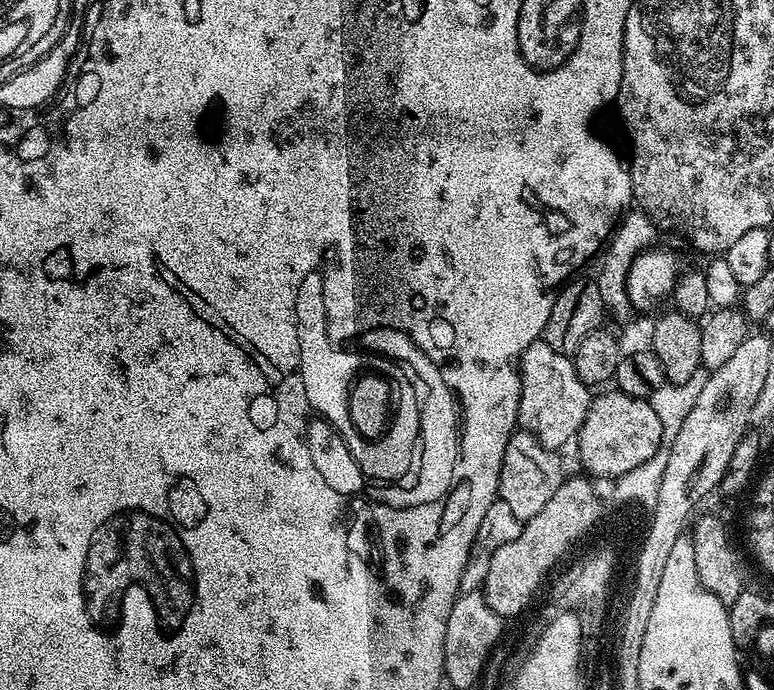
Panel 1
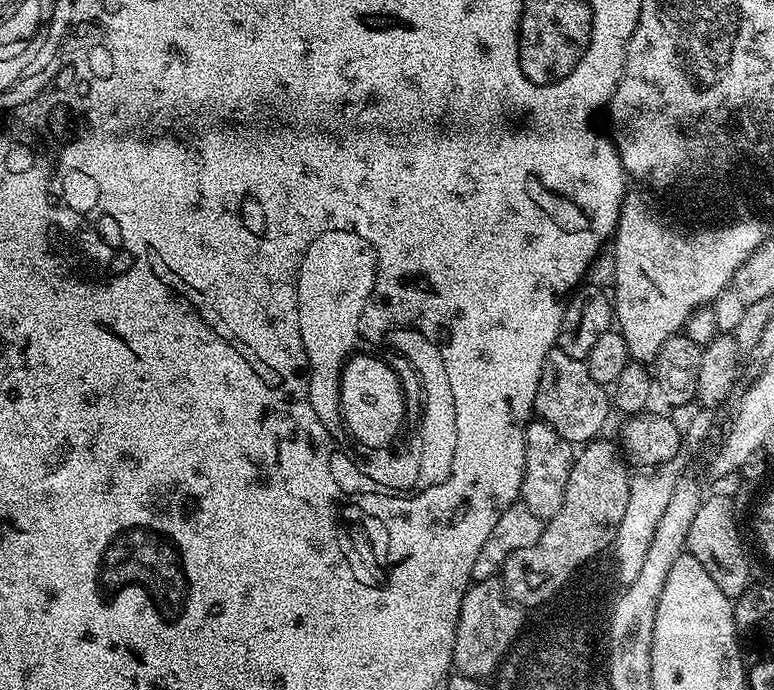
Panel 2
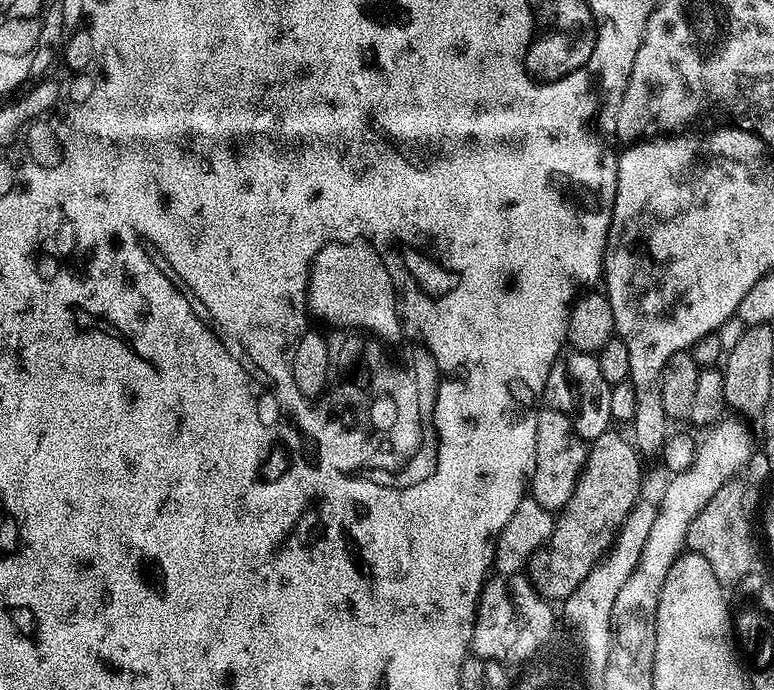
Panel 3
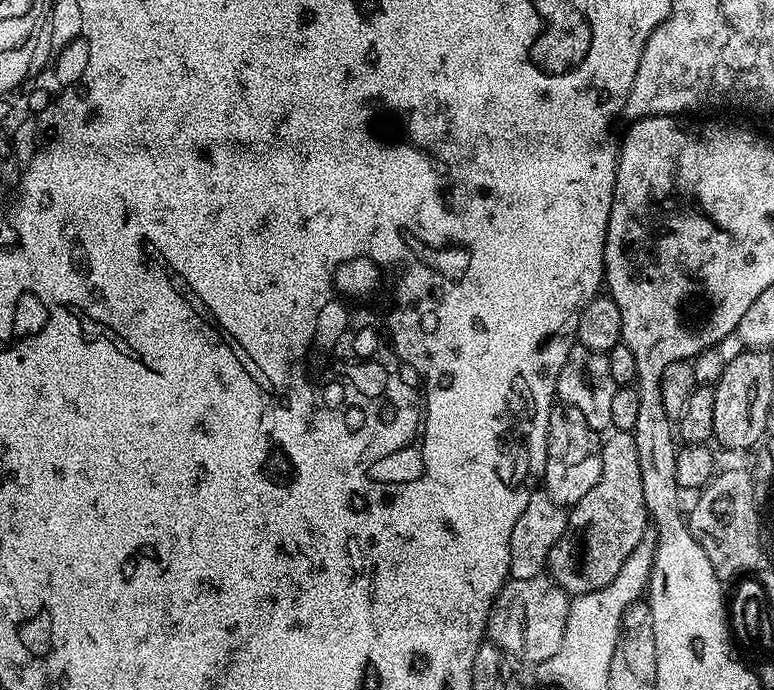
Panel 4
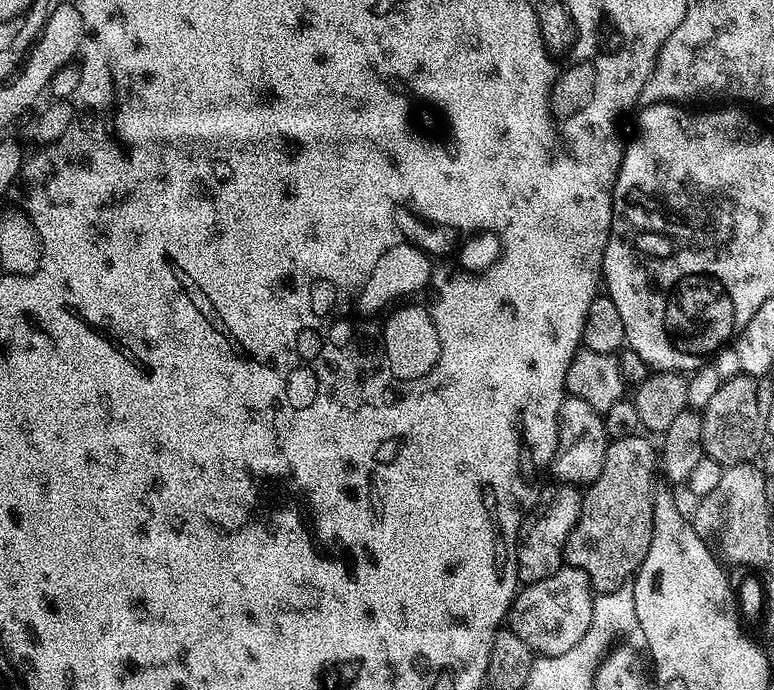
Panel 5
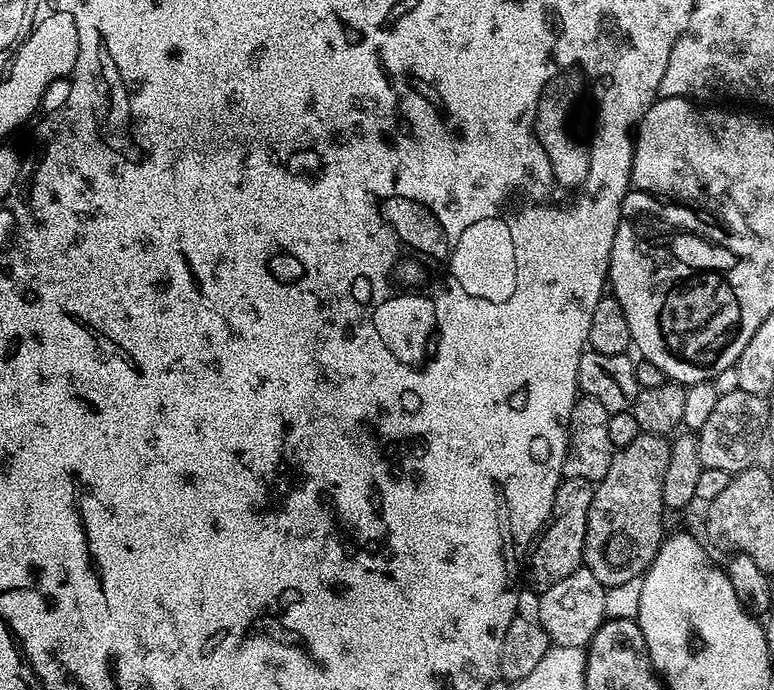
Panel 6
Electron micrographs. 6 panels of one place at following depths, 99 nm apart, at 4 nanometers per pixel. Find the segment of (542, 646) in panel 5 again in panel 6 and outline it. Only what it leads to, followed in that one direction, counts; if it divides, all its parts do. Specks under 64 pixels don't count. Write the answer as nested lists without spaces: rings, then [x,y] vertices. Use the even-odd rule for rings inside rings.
[[[583,566],[576,569],[570,578],[554,582],[554,586],[543,589],[540,595],[538,622],[546,630],[549,641],[561,649],[583,649],[594,638],[594,634],[606,619],[606,589],[590,570]]]

